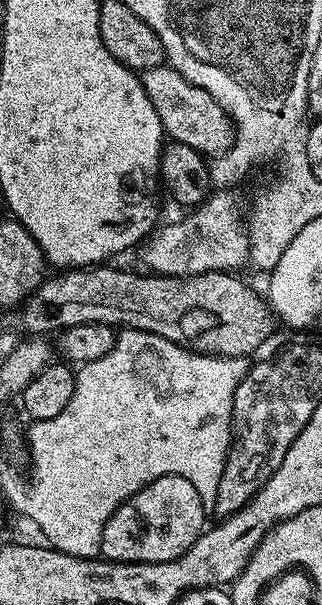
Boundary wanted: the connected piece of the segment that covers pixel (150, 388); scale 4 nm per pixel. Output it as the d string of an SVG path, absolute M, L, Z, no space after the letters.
M121 329L113 347L104 356L83 363L75 371L74 396L70 396L66 408L62 408L62 412L50 420L29 425L30 462L38 462L38 470L46 470L46 466L40 462L48 460L54 464L54 472L60 470L60 484L54 482L54 498L58 502L54 508L62 510L48 514L46 522L50 524L46 526L54 526L54 530L50 528L50 534L43 534L43 541L52 549L70 556L95 558L100 554L106 520L110 520L110 516L126 499L137 494L145 482L160 478L160 470L185 476L200 474L201 479L218 476L224 467L228 446L232 443L234 392L246 376L249 365L249 359L244 356L227 358L224 354L198 354L160 334Z

